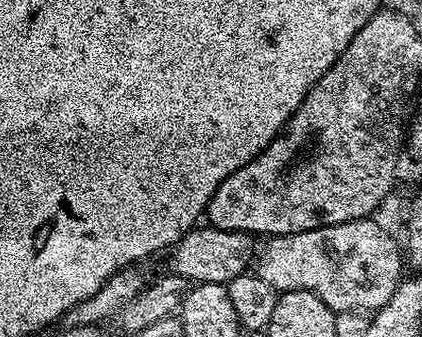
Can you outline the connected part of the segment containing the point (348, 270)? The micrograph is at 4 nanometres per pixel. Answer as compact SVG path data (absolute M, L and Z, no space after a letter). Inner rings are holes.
M372 218L364 220L348 220L347 222L339 222L338 224L329 224L325 228L316 228L315 230L307 230L299 234L287 234L286 236L270 236L264 241L265 244L256 249L255 252L255 274L259 278L263 278L263 282L271 282L271 286L278 294L283 292L293 292L295 290L307 290L315 293L327 307L338 314L343 312L362 312L365 314L372 314L378 308L383 307L390 298L395 294L395 290L402 282L403 273L401 273L401 260L403 264L403 248L402 245L395 239L391 238L386 231L382 231Z

